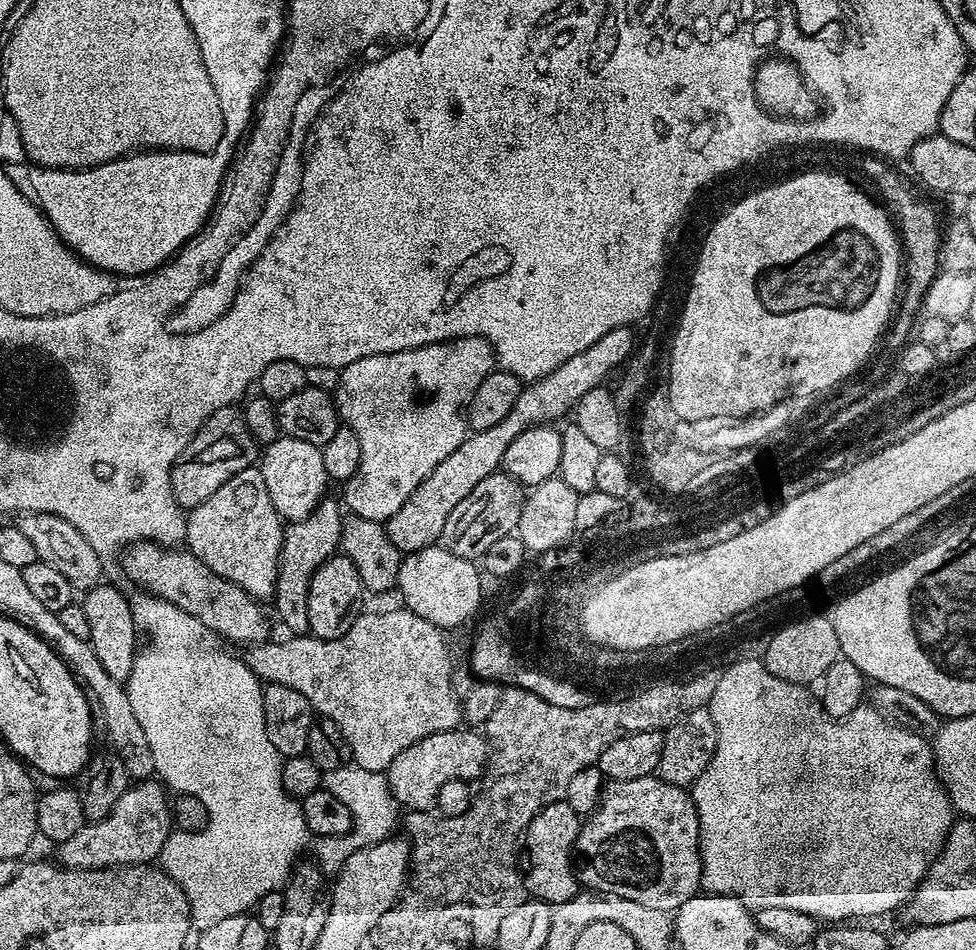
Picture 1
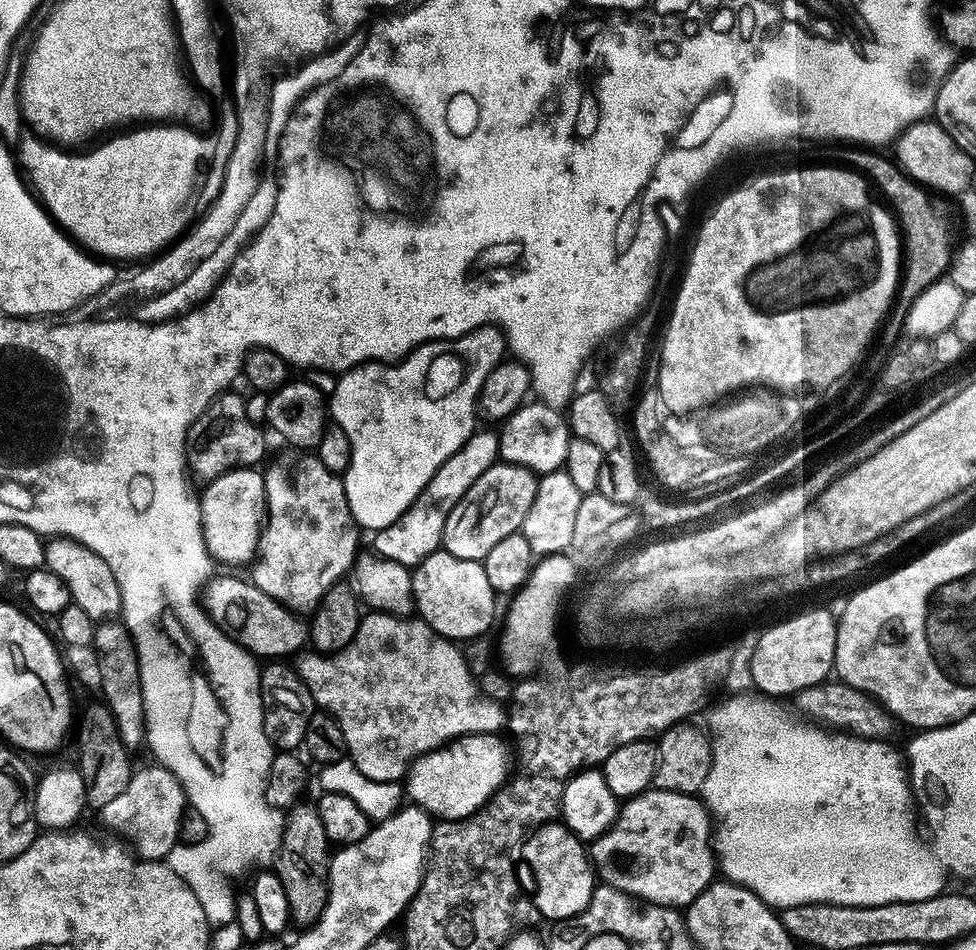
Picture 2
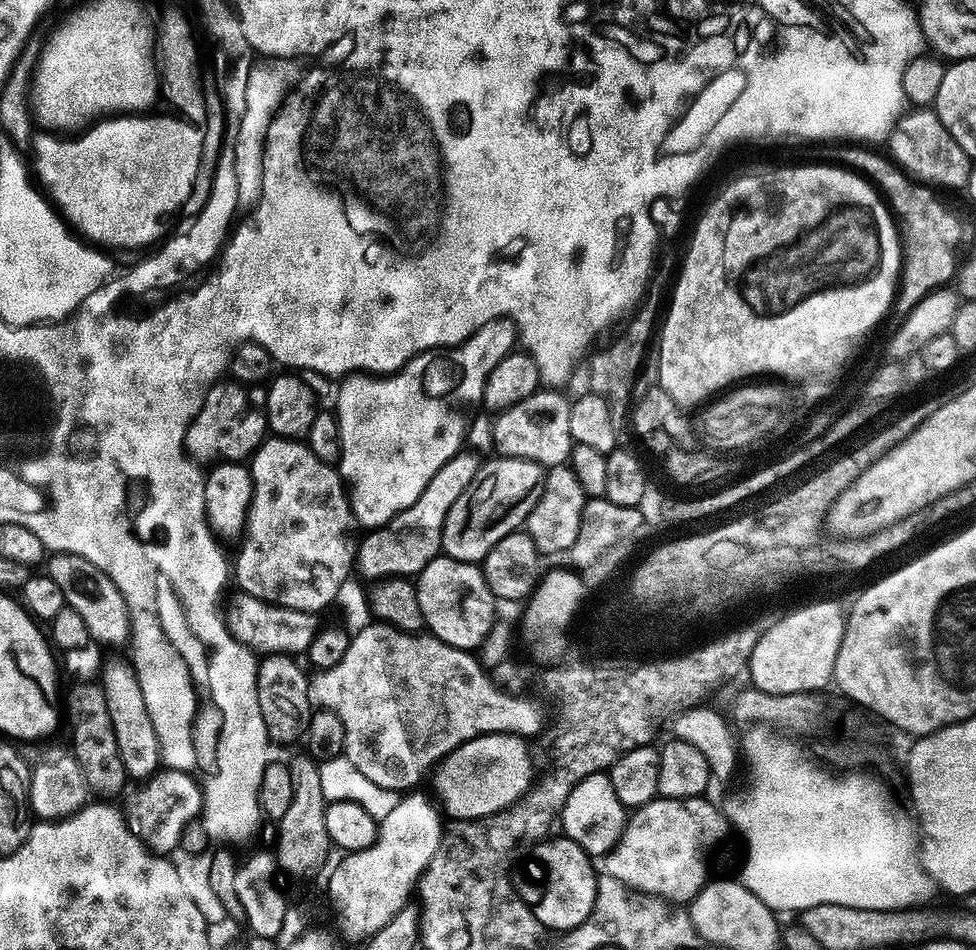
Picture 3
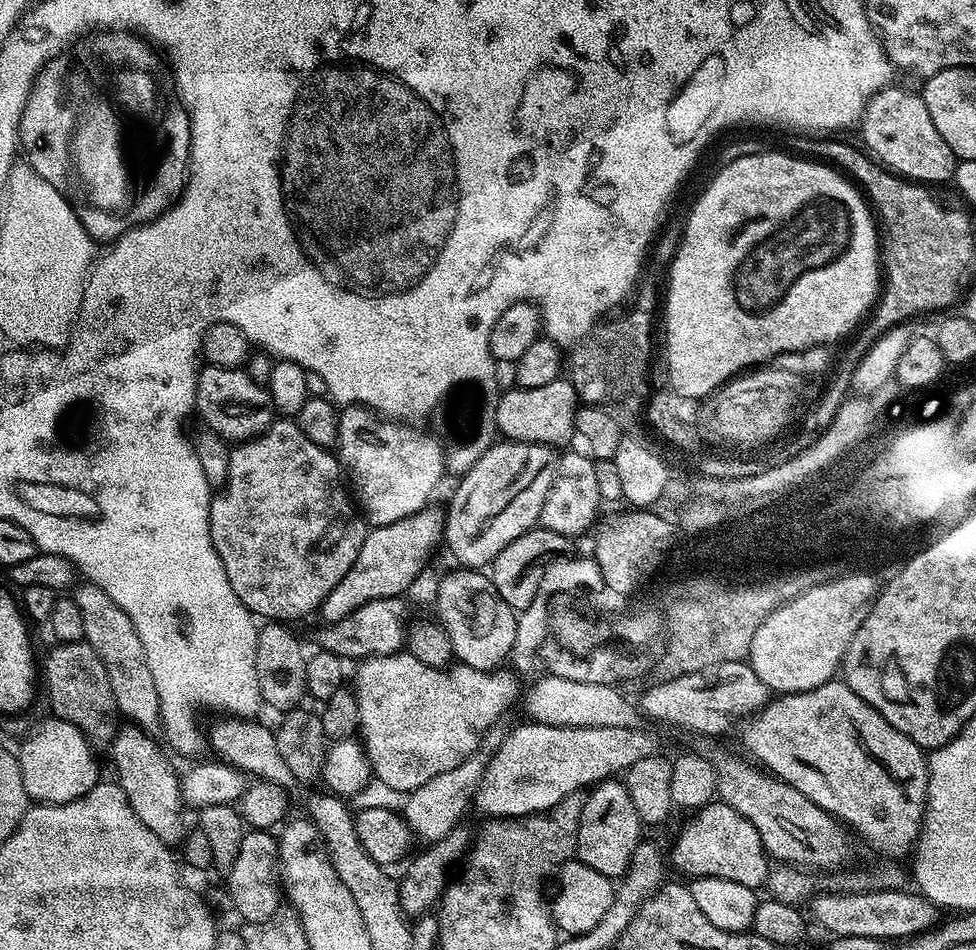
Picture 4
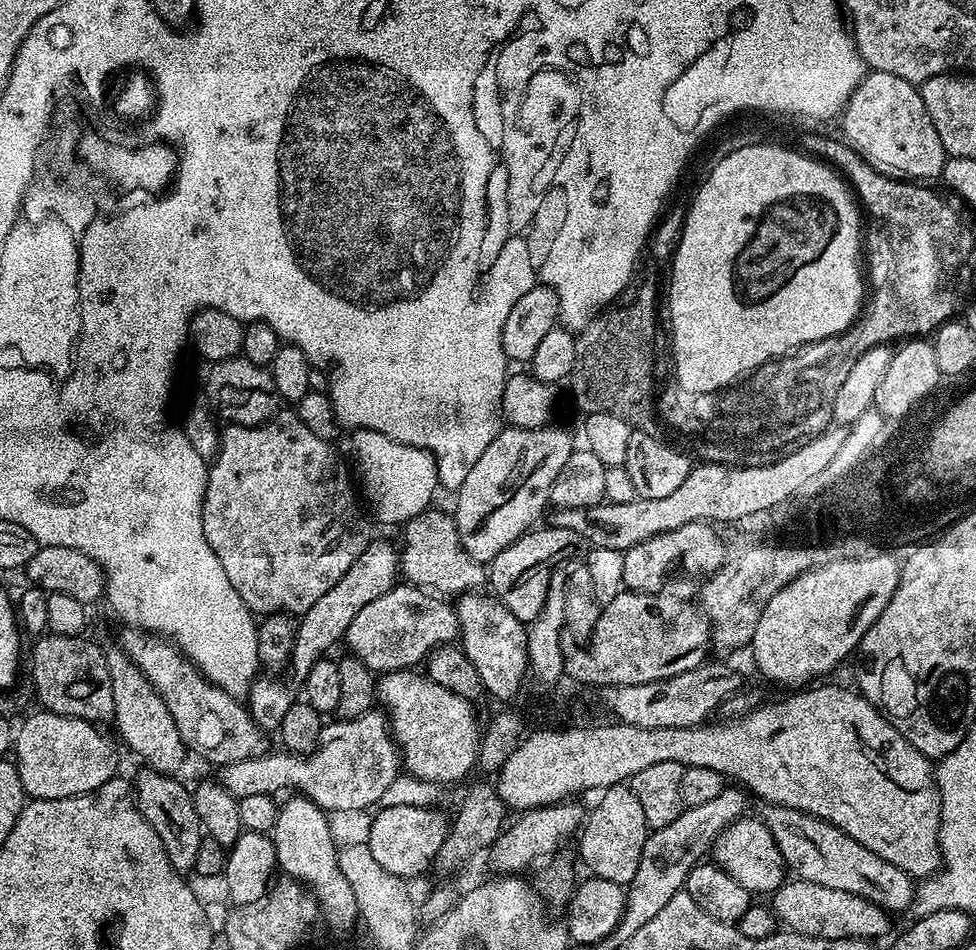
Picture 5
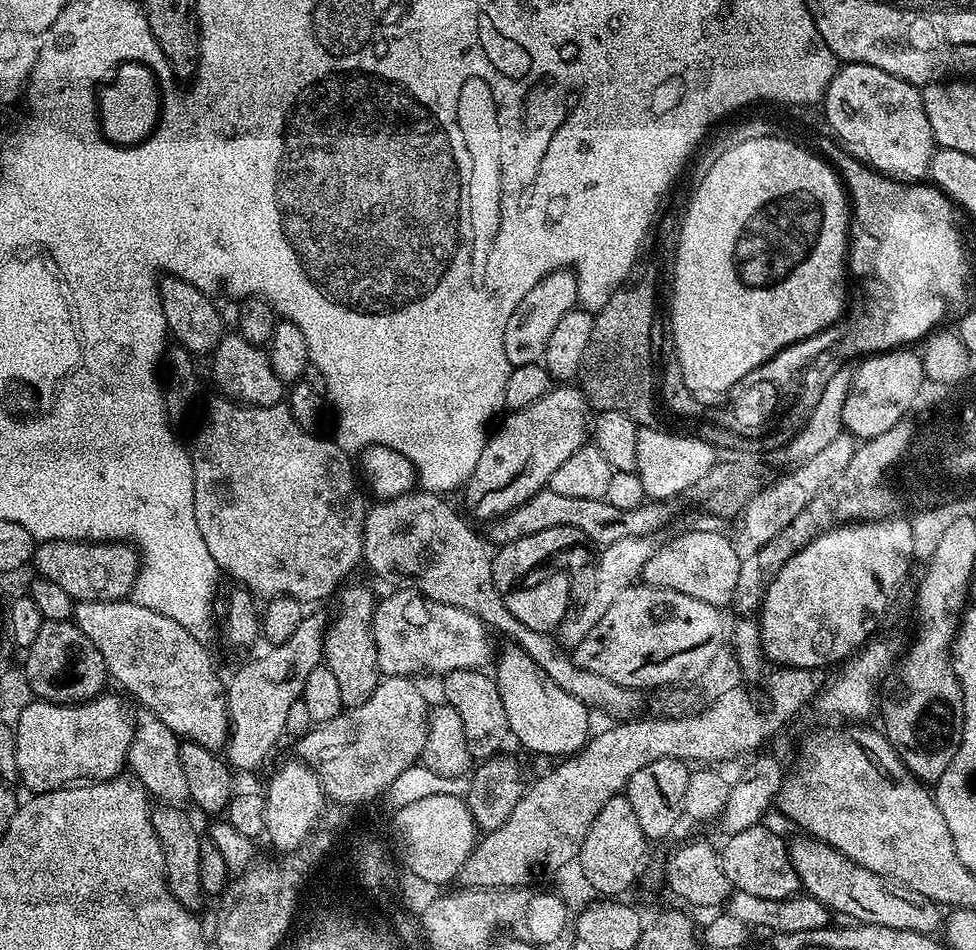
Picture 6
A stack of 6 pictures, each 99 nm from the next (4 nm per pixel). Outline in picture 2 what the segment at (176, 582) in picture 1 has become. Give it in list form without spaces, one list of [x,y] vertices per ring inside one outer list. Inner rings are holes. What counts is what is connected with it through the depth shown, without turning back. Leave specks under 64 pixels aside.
[[[213,575],[202,588],[204,613],[236,644],[257,658],[288,658],[309,643],[310,628],[297,613],[282,606],[270,594],[262,594],[251,579],[240,576]]]

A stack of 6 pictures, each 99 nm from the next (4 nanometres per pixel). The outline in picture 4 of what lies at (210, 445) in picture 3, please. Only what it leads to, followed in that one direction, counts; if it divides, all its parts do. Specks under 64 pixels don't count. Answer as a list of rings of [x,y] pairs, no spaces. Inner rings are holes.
[[[217,364],[201,367],[196,380],[195,411],[205,420],[207,431],[225,442],[255,440],[274,422],[272,399],[265,385],[254,382],[244,368],[219,368]]]

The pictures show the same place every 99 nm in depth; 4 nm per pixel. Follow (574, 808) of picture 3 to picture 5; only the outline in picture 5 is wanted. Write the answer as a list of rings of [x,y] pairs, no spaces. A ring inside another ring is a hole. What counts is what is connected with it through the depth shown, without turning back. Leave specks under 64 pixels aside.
[[[627,783],[603,789],[599,796],[600,801],[592,809],[587,809],[578,832],[580,860],[592,871],[589,873],[595,879],[626,886],[638,871],[638,858],[642,854],[642,846],[646,846],[650,831],[646,814],[642,814],[642,806]]]

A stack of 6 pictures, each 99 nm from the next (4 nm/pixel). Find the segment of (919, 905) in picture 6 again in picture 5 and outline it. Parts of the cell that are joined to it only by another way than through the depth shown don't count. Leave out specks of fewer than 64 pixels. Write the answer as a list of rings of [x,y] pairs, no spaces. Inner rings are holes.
[[[774,804],[763,809],[762,819],[767,826],[778,850],[782,854],[785,865],[792,868],[799,879],[806,882],[818,882],[818,886],[826,886],[830,890],[842,890],[872,904],[879,904],[896,914],[903,908],[911,909],[914,904],[914,880],[906,875],[898,866],[890,866],[878,854],[870,854],[866,846],[854,842],[840,828],[819,820],[805,812]]]

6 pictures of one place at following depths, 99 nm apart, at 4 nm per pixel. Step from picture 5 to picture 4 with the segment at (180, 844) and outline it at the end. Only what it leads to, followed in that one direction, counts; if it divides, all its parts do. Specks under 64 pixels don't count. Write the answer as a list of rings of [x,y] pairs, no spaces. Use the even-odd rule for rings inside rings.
[[[137,726],[121,727],[117,731],[116,737],[112,740],[110,755],[116,763],[115,779],[120,785],[120,789],[126,794],[128,804],[142,818],[145,826],[150,826],[154,834],[163,844],[176,846],[183,841],[186,835],[186,827],[180,818],[180,808],[182,809],[182,780],[176,776],[176,768],[172,765],[173,757],[167,751],[156,745],[156,736],[149,734],[144,729]]]

